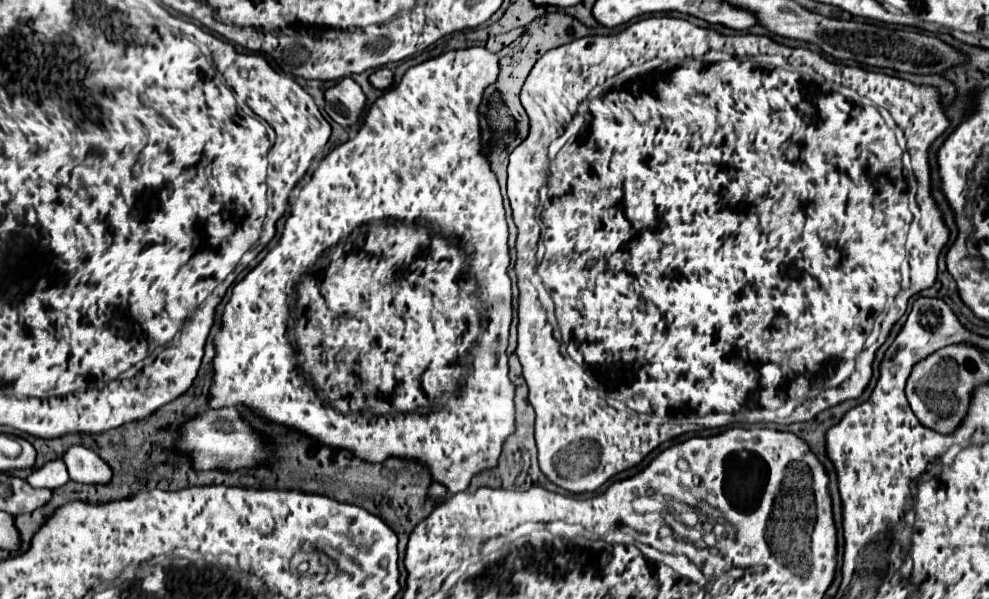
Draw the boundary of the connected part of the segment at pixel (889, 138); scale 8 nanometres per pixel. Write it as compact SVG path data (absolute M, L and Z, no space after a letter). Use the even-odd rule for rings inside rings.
M649 16L649 18L643 18L643 20L637 20L637 22L633 22L633 24L631 24L631 26L627 26L627 28L625 28L625 30L621 30L621 32L619 32L619 34L611 34L611 36L585 36L585 38L579 38L579 40L575 40L575 42L571 42L571 44L565 44L565 46L559 46L559 48L553 48L553 50L549 50L549 52L547 52L547 54L543 54L543 56L541 56L541 58L539 58L539 60L537 60L537 64L535 64L535 66L533 66L533 70L531 70L531 74L529 74L529 76L527 76L527 80L525 80L525 84L523 84L523 90L521 90L521 104L523 104L523 108L525 108L525 112L527 112L527 116L529 116L529 120L531 120L531 128L529 128L529 136L527 136L527 138L525 138L525 140L523 140L523 142L521 142L521 144L519 144L519 146L517 146L517 148L515 148L515 150L513 150L513 152L511 152L511 154L509 154L509 166L507 166L507 196L509 196L509 202L511 202L511 210L513 210L513 220L515 220L515 226L517 226L517 230L519 230L519 234L517 234L517 262L515 262L515 272L517 272L517 278L519 278L519 280L517 280L517 284L519 284L519 290L521 290L521 294L519 294L519 322L518 322L518 327L517 327L517 332L518 332L518 338L517 338L517 348L516 348L516 351L515 351L515 353L516 353L516 354L517 354L517 356L518 356L518 358L519 358L519 362L521 362L521 366L523 366L523 376L525 376L525 380L527 380L527 386L529 386L529 402L531 402L531 404L533 404L533 408L535 408L535 414L537 414L537 418L535 418L535 442L537 442L537 448L539 448L539 468L541 468L541 472L543 472L543 474L545 474L545 476L547 476L547 480L549 480L549 482L553 482L553 484L555 484L555 486L559 486L559 488L563 488L563 490L567 490L567 492L571 492L571 494L583 494L583 492L595 492L595 490L597 490L597 488L601 488L601 486L603 486L603 484L605 484L605 482L607 482L607 480L609 480L609 478L611 478L611 476L615 476L615 474L619 474L619 472L623 472L623 470L627 470L627 468L633 468L633 466L637 466L637 464L641 464L641 462L643 462L643 458L645 458L645 456L647 456L647 454L649 454L649 452L653 452L653 450L655 450L655 448L657 448L657 446L659 446L659 444L663 444L663 442L667 442L667 440L673 440L673 438L677 438L677 436L681 436L681 434L687 434L687 432L699 432L699 430L711 430L711 428L721 428L721 426L729 426L729 424L753 424L753 422L777 422L777 424L795 424L795 422L807 422L807 420L811 420L811 418L815 418L815 416L817 416L817 414L819 414L819 412L823 412L823 410L827 410L827 408L831 408L831 406L837 406L837 404L841 404L841 402L845 402L845 400L849 400L849 398L859 398L859 396L861 396L861 394L863 394L863 390L865 390L865 388L867 388L867 386L869 386L869 380L871 380L871 376L873 376L873 368L871 368L871 366L873 366L873 358L875 358L875 350L877 350L877 348L879 348L879 346L881 346L881 344L883 344L883 342L885 342L885 340L887 340L887 336L889 336L889 332L891 332L891 329L892 329L892 327L893 327L893 324L895 324L895 320L899 320L899 318L901 318L901 316L903 316L903 314L905 314L905 308L906 308L906 310L907 310L907 300L909 300L909 298L911 298L911 296L914 296L914 295L916 295L916 294L918 294L918 293L920 293L920 292L921 292L921 290L925 290L925 288L931 288L931 286L933 286L933 284L935 284L935 278L937 278L937 258L939 258L939 254L941 254L941 250L943 250L943 246L945 246L945 244L947 244L947 240L949 240L949 230L947 230L947 226L945 226L945 224L943 224L943 220L941 220L941 210L939 210L939 208L937 208L937 204L935 204L935 200L933 200L933 198L931 198L931 186L929 186L929 162L927 162L927 156L929 156L929 146L931 146L931 144L933 144L933 142L935 142L935 138L937 138L937 136L939 136L939 134L943 134L943 132L945 132L945 130L947 130L947 126L949 126L949 124L947 124L947 118L945 118L945 114L943 114L943 110L941 110L941 104L939 104L939 92L937 92L937 90L935 90L935 88L931 88L931 86L925 86L925 85L915 85L915 84L913 84L913 83L911 83L911 82L907 82L907 80L901 80L901 78L895 78L895 76L887 76L887 74L884 74L884 73L883 73L883 74L881 74L881 72L867 72L867 70L863 70L863 68L857 68L857 66L843 66L843 64L833 64L833 62L827 62L827 60L825 60L825 58L821 58L821 56L819 56L819 54L815 54L815 52L809 52L809 50L805 50L805 48L787 48L787 46L779 46L779 44L775 44L775 42L773 42L773 40L769 40L769 38L767 38L767 36L753 36L753 34L747 34L747 36L721 36L721 34L717 34L717 32L715 32L715 30L711 30L711 28L697 28L697 26L693 26L693 24L691 24L691 22L687 22L687 20L679 20L679 18L671 18L671 16ZM786 64L805 64L805 66L811 66L811 68L813 68L813 70L815 70L815 72L817 72L817 74L821 74L821 76L823 76L823 78L825 78L825 80L826 80L826 81L829 81L829 82L831 82L831 83L833 83L833 84L836 84L836 85L837 85L837 84L839 84L839 85L841 85L841 86L845 86L845 87L849 87L849 88L853 88L853 90L855 90L855 92L857 92L857 94L859 94L859 96L867 96L867 98L869 98L869 100L871 100L871 102L873 102L873 104L875 104L875 106L879 106L879 108L887 108L887 110L889 110L889 114L891 114L891 116L893 116L893 120L895 120L895 123L896 123L896 125L897 125L897 127L898 127L898 128L900 128L900 129L901 129L901 130L903 130L903 132L904 132L904 133L905 133L905 138L906 138L906 140L907 140L907 152L909 152L909 156L911 156L911 166L913 166L913 174L915 174L915 180L917 180L917 206L919 206L919 214L918 214L918 215L913 215L913 216L911 216L911 212L909 212L909 208L907 208L907 192L905 192L905 180L903 180L903 176L899 176L899 178L895 178L895 176L897 176L897 174L893 174L893 170L891 170L891 168L893 168L893 166L897 166L897 168L901 168L901 154L903 154L903 150L901 150L901 148L899 148L899 146L897 146L897 140L895 140L895 134L893 134L893 130L891 130L891 128L889 128L889 126L887 126L887 124L885 124L885 122L883 122L883 118L881 118L881 116L879 116L879 110L877 110L877 108L875 108L875 106L859 106L859 104L853 104L853 102L849 102L849 100L847 100L847 98L843 98L843 96L841 96L841 94L839 94L839 92L833 92L833 90L831 90L831 88L827 88L827 84L825 84L825 82L823 82L823 84L821 84L821 82L815 82L815 80L813 80L813 82L809 82L809 86L813 86L813 88L807 88L807 90L805 90L805 86L803 86L803 78L801 78L801 74L799 74L799 72L791 72L791 70L785 70L785 68L776 68L776 67L778 67L778 66L779 66L779 67L781 67L781 66L784 66L784 65L786 65ZM611 77L612 77L612 78L613 78L613 83L612 83L612 88L611 88L611 90L609 90L609 92L607 92L607 94L605 94L605 96L601 96L601 98L595 98L595 100L591 100L591 102L589 102L589 116L591 116L591 118L589 118L589 120L587 120L587 126L585 126L585 124L586 124L586 119L585 119L585 116L584 116L584 114L583 114L583 113L582 113L582 112L581 112L581 113L577 113L577 114L576 114L576 115L575 115L575 116L574 116L574 117L573 117L573 119L572 119L572 120L571 120L571 116L573 116L573 114L575 114L575 112L577 112L577 106L579 106L579 104L581 104L581 102L583 102L583 100L585 100L585 98L587 98L587 92L589 92L589 90L591 90L591 88L595 88L595 86L597 86L597 84L603 84L603 82L605 82L605 80L607 80L607 78L611 78ZM537 300L539 300L539 301L540 301L540 303L541 303L541 306L537 306L537 304L535 304L535 302L537 302ZM881 312L883 312L883 320L889 320L889 326L883 326L883 330L881 330L881 332L879 332L879 330L877 330L877 328L873 328L873 322L875 322L875 318L877 318L877 316L879 316L879 314L881 314Z

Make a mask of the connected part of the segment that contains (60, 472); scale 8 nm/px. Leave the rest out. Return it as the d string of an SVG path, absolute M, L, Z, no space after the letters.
M51 460L51 462L45 462L39 470L31 472L27 482L35 488L59 488L63 484L69 482L69 474L67 474L67 468L61 460Z

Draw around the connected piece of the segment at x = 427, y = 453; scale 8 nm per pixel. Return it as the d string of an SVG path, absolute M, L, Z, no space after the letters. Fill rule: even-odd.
M477 46L477 48L465 48L465 50L451 50L451 52L445 52L445 54L437 56L437 58L431 58L431 60L419 64L419 66L409 68L409 70L403 74L401 82L399 82L395 88L391 88L389 92L385 92L381 98L377 98L377 100L367 108L367 114L365 114L365 120L363 120L363 126L359 128L359 132L357 132L353 138L349 138L347 142L335 146L335 148L319 162L319 166L315 168L315 172L313 172L309 178L305 178L305 180L301 182L301 188L297 188L297 190L289 196L289 198L291 198L291 212L289 212L289 216L287 216L287 220L285 220L283 232L279 234L275 246L271 246L265 254L261 252L257 264L255 264L241 280L235 282L233 294L231 294L229 302L225 304L225 310L223 310L223 316L221 316L221 332L219 332L219 334L215 336L215 340L213 340L215 356L213 356L213 380L211 380L211 388L209 388L209 406L211 406L213 410L225 408L225 406L247 406L255 416L261 416L261 418L265 418L265 420L269 420L269 422L273 422L273 424L287 426L287 428L291 428L291 430L295 430L295 432L299 432L299 434L305 434L305 436L311 438L313 442L323 444L323 446L329 446L329 448L333 448L333 450L349 450L353 456L357 456L359 460L369 462L369 464L371 464L371 462L373 462L373 464L381 464L381 462L387 460L387 458L415 460L415 462L423 464L423 466L429 470L431 480L443 484L451 494L463 492L463 490L469 486L469 482L471 482L471 478L473 478L475 474L479 474L479 472L483 472L483 470L491 470L491 468L497 466L497 460L499 460L499 454L501 454L501 448L503 448L505 440L515 432L515 402L513 402L513 398L515 398L515 384L509 380L509 366L507 366L507 356L505 356L505 340L507 340L507 336L509 336L509 324L511 324L511 278L507 276L507 268L509 268L507 236L509 236L509 232L507 232L505 210L503 210L503 198L501 198L501 190L499 190L497 178L495 178L495 174L491 172L489 160L487 160L487 158L483 156L483 152L481 152L481 126L479 126L479 104L481 104L481 98L483 98L483 90L485 90L487 86L495 84L495 82L497 82L497 76L499 76L499 56L493 54L493 52L489 52L489 50L485 50L485 48L481 48L481 46ZM387 218L389 218L389 220L401 220L401 222L407 222L407 224L379 224L379 226L369 224L369 222L387 220ZM415 218L421 218L423 222L429 222L433 228L437 228L437 230L441 230L441 232L435 232L435 230L433 230L431 226L427 226L427 224L413 224ZM363 224L367 224L367 230L365 230L367 234L363 234L361 230L355 232L355 228L357 228L357 226L361 228ZM317 260L319 260L319 264L317 264L315 268L311 268L311 272L307 272L307 276L303 276L303 280L299 280L301 274L303 274L309 266L313 266ZM293 298L295 298L295 320L293 320L291 328L293 328L293 334L295 334L295 346L289 342L289 336L287 336L287 320L291 318L291 314L289 314L289 304L293 304ZM443 394L449 394L449 398L447 398L447 402L445 402L443 406L437 406L437 404L441 404Z

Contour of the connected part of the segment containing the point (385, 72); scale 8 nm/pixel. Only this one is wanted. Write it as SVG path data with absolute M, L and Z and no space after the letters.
M379 68L369 76L369 84L375 88L389 88L393 82L393 72L389 68Z

